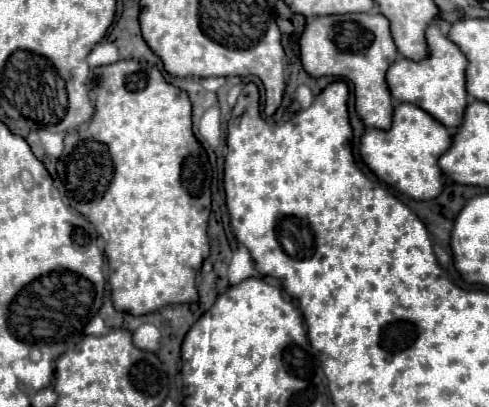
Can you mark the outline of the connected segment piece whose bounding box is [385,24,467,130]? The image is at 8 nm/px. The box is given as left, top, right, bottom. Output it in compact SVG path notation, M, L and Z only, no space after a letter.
M431 24L425 30L425 38L429 46L429 58L423 58L421 62L397 58L397 62L389 66L389 74L385 76L385 80L389 82L389 92L395 98L395 102L409 102L431 114L443 126L455 130L461 124L463 110L467 106L467 92L465 92L467 58L451 40L447 40L445 34L439 32L437 24Z

